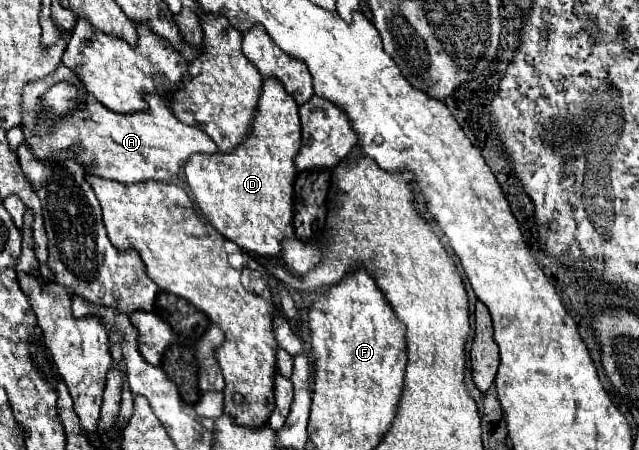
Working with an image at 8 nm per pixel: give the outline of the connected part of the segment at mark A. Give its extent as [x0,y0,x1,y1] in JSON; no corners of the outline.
[23,64,217,184]

